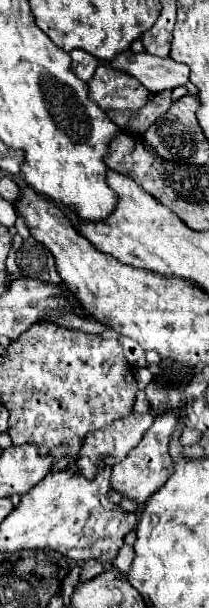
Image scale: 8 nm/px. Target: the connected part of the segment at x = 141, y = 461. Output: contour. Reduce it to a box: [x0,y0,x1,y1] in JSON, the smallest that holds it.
[111,411,177,505]

